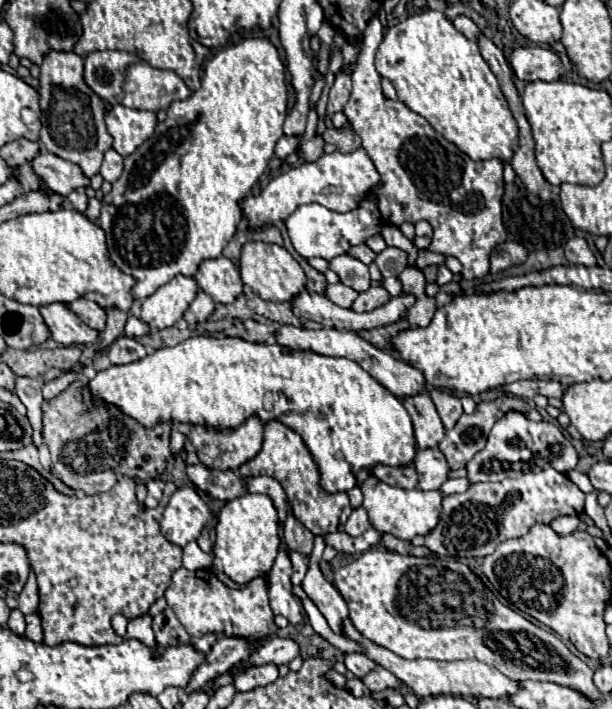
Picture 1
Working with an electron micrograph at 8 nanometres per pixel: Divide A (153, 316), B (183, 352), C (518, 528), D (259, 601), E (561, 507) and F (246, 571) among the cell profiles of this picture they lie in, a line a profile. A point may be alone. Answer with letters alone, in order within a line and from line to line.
A
B
C E
D
F

